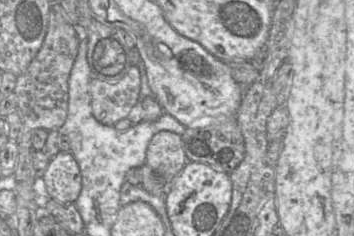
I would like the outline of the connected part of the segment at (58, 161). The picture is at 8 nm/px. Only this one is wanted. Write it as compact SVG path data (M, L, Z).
M58 152L43 174L44 195L61 203L74 203L82 188L79 165L73 154Z

